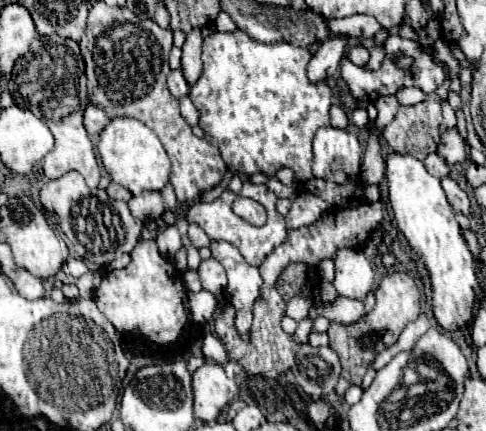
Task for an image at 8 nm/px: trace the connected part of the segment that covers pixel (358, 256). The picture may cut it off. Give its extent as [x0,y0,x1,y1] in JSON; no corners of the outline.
[332,249,374,301]

